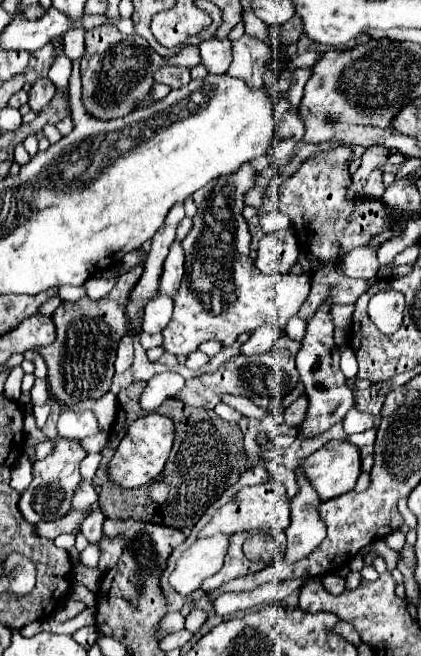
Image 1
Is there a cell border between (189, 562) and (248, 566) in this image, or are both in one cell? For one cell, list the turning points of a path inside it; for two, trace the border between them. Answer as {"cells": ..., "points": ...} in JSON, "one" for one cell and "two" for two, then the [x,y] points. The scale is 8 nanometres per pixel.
{"cells":"two","points":[[201,590],[202,581],[215,575],[222,569],[224,559],[229,551],[231,534]]}

